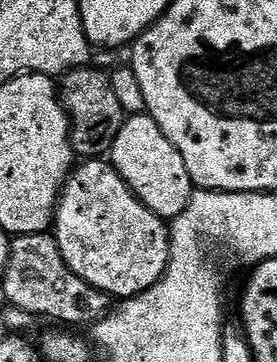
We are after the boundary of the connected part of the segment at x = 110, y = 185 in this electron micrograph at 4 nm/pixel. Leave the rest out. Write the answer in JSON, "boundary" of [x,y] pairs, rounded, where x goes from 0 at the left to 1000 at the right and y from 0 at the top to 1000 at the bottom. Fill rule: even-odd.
{"boundary":[[[368,436],[314,439],[256,472],[209,547],[188,649],[253,743],[303,768],[303,779],[357,796],[401,823],[466,823],[534,801],[599,754],[614,721],[603,610],[534,580],[534,569],[520,569],[520,558],[505,558],[505,547],[491,547],[491,536],[448,503],[448,492],[433,492],[408,453]]]}

